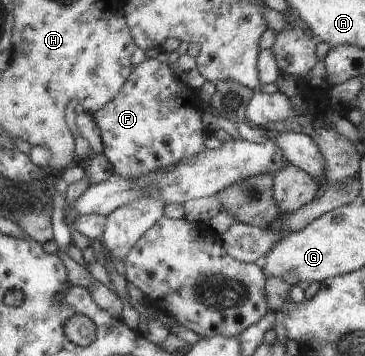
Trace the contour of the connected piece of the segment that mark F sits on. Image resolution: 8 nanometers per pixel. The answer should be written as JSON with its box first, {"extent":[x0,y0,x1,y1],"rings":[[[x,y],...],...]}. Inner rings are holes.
{"extent":[93,56,206,180],"rings":[[[147,56],[135,66],[120,94],[101,108],[101,112],[93,114],[101,130],[104,155],[114,174],[133,180],[163,168],[173,168],[183,158],[203,154],[206,136],[199,114],[205,105],[199,94],[189,88],[169,64]]]}

